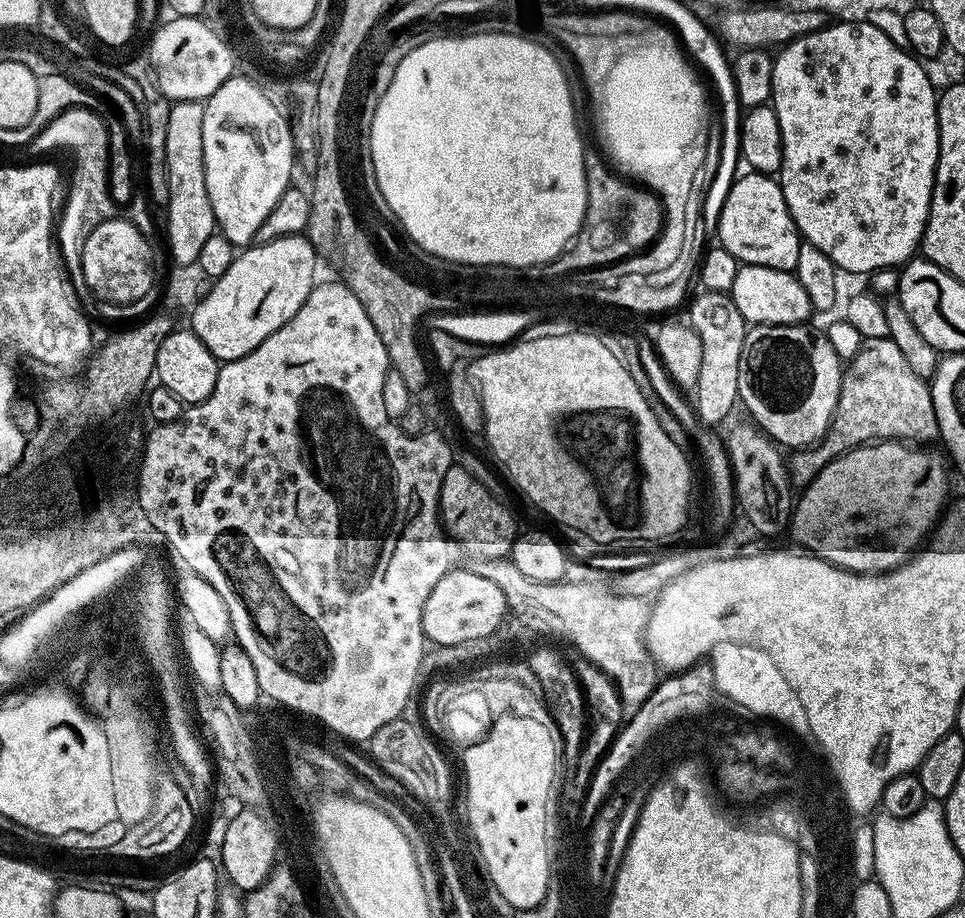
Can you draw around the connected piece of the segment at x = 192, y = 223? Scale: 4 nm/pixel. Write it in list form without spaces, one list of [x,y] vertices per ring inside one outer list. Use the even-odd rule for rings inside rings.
[[[177,100],[168,109],[166,122],[166,158],[168,178],[168,248],[176,264],[194,263],[206,238],[216,231],[214,210],[206,194],[204,159],[202,158],[202,114],[204,106],[198,100]]]

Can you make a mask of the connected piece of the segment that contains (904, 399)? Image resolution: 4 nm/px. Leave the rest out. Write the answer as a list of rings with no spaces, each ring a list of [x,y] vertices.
[[[885,336],[863,339],[858,354],[843,369],[841,392],[828,432],[815,446],[793,455],[796,457],[790,460],[790,476],[800,486],[807,486],[835,456],[859,448],[862,444],[886,440],[932,442],[937,436],[929,381],[914,372],[892,339]]]

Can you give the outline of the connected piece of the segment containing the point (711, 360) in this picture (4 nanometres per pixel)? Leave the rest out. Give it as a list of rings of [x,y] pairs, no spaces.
[[[704,290],[700,294],[691,297],[686,315],[687,323],[702,338],[702,366],[694,389],[694,407],[701,425],[719,426],[738,404],[738,362],[742,362],[742,342],[746,342],[750,325],[742,318],[738,306],[734,306],[729,293]]]

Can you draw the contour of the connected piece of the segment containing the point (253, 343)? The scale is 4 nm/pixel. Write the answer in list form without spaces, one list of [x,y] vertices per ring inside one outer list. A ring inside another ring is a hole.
[[[304,234],[287,236],[274,242],[253,243],[245,247],[237,255],[230,270],[215,277],[214,290],[206,298],[196,301],[195,307],[190,312],[192,317],[190,330],[198,338],[202,338],[206,350],[210,350],[210,354],[214,354],[217,360],[227,362],[250,354],[250,350],[266,342],[266,338],[270,338],[274,330],[278,330],[286,322],[290,322],[294,314],[298,314],[302,302],[306,302],[310,290],[314,287],[312,275],[316,272],[316,252],[306,237]]]

